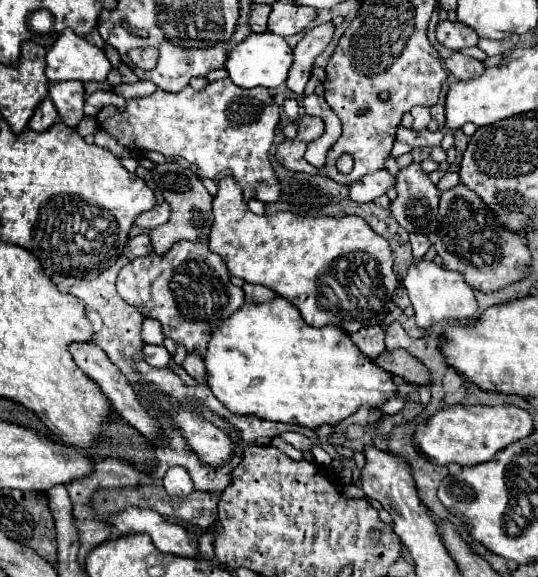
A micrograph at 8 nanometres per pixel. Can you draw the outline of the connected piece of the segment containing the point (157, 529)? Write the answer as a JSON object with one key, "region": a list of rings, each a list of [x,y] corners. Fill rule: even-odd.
{"region":[[[126,507],[120,513],[110,515],[108,525],[116,527],[120,535],[128,533],[148,533],[152,543],[162,553],[172,553],[180,557],[196,557],[198,545],[196,541],[186,533],[186,529],[178,523],[166,521],[160,513],[152,509],[140,509],[140,507]]]}

